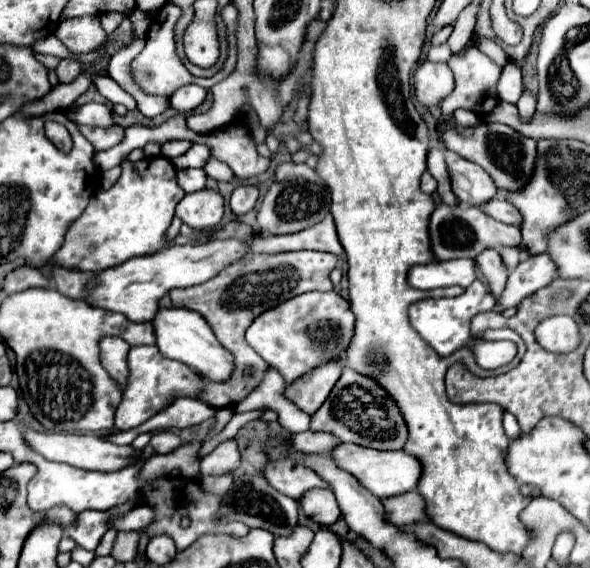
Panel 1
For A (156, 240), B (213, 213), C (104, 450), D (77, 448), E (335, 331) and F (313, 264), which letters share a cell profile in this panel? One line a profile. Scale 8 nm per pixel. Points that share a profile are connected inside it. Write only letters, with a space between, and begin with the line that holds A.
A
B
C D
E
F

